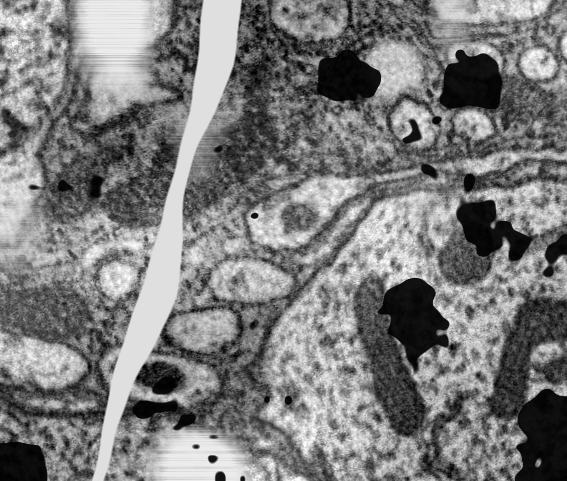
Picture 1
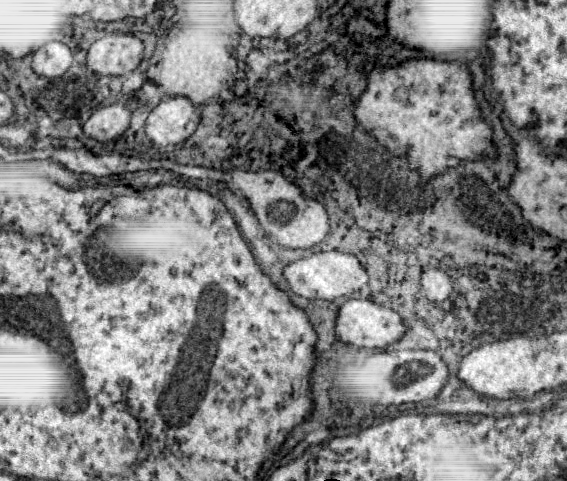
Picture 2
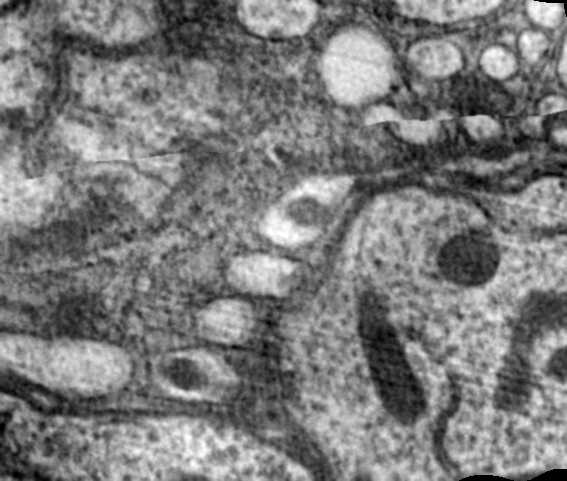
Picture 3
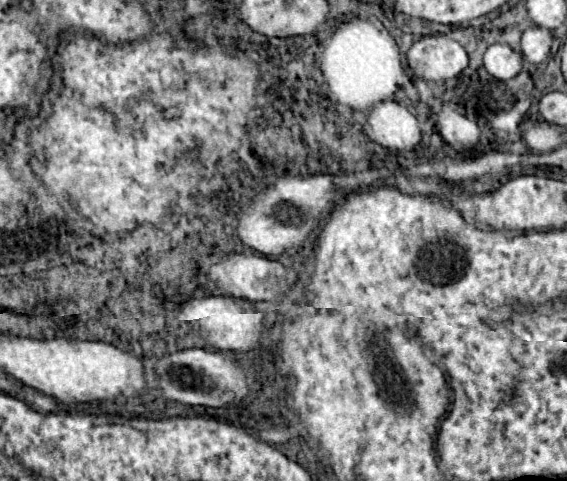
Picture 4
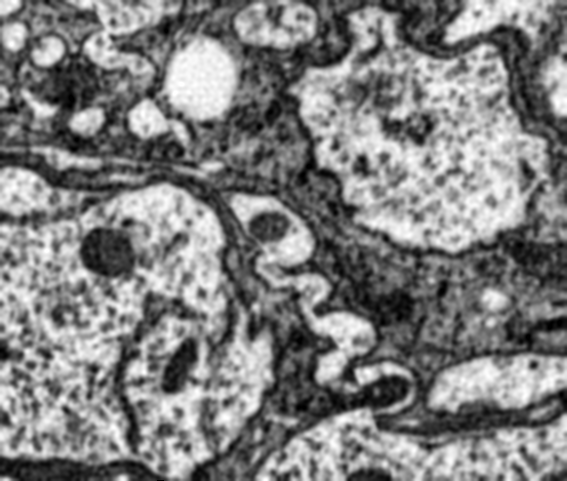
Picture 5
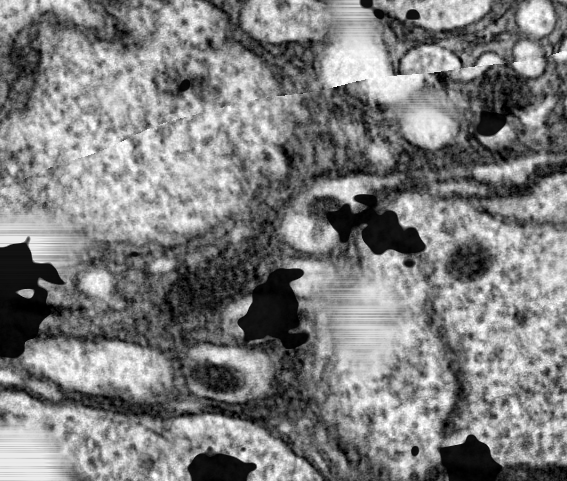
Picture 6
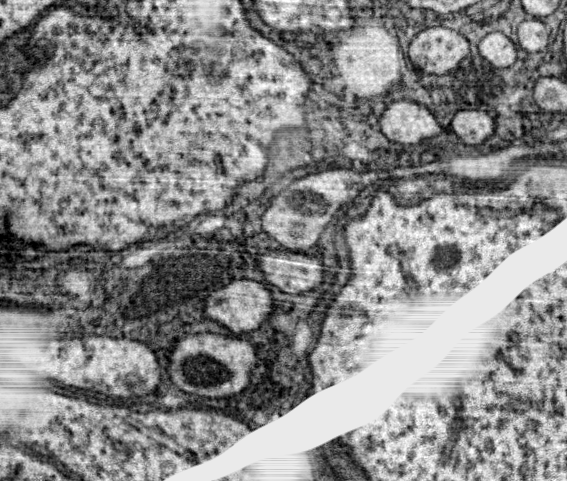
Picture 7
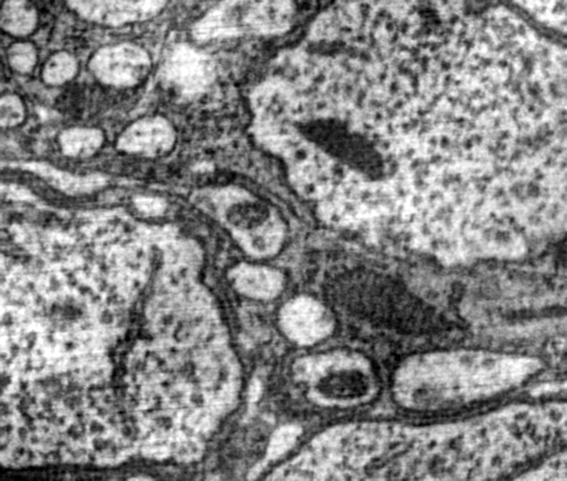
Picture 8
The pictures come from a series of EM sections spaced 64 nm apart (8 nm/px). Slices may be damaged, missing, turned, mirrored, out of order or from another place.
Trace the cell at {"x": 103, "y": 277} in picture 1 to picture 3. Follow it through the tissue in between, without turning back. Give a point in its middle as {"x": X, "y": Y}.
{"x": 144, "y": 284}

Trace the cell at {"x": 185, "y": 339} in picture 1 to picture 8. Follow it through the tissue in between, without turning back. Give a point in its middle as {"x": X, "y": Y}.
{"x": 306, "y": 321}

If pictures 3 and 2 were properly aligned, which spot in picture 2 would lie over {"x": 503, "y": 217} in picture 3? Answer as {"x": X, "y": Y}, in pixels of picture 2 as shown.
{"x": 78, "y": 219}

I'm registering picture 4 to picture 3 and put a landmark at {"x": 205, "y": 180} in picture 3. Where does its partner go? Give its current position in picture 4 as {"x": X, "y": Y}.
{"x": 179, "y": 181}

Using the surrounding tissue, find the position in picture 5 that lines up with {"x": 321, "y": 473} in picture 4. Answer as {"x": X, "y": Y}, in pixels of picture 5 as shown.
{"x": 249, "y": 460}

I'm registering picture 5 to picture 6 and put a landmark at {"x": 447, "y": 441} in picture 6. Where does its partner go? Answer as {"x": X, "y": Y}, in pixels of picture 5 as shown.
{"x": 129, "y": 434}

